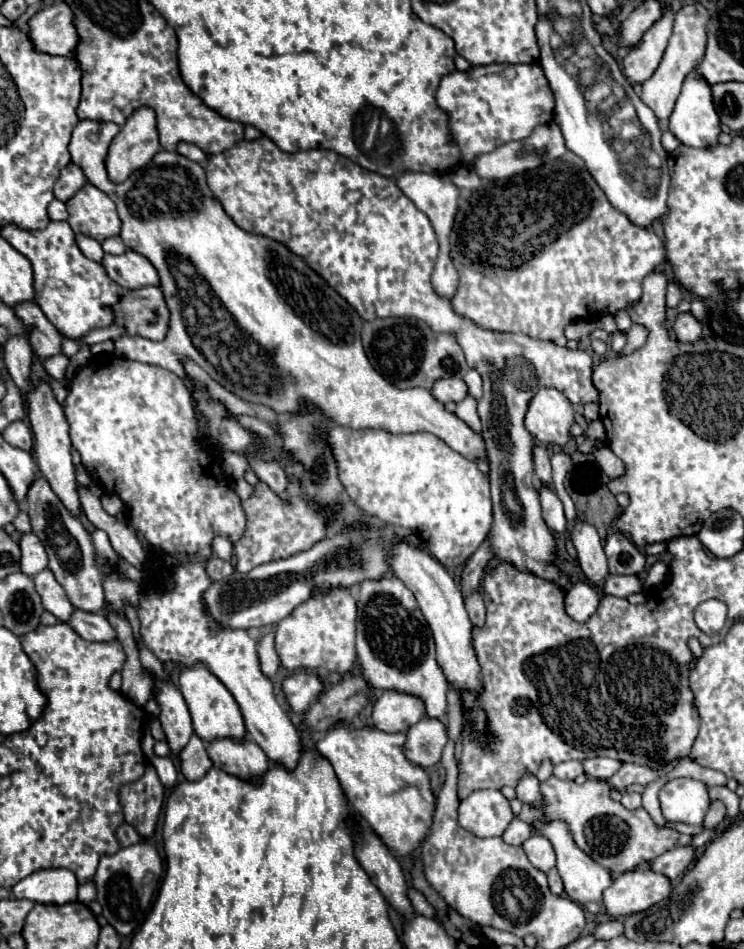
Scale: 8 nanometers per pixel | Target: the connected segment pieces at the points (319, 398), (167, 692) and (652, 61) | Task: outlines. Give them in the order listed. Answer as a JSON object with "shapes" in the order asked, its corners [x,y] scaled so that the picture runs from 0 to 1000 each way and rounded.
{"shapes":[[[[108,128],[99,138],[97,138],[97,149],[94,149],[94,163],[97,163],[97,170],[102,174],[108,174],[113,178],[113,184],[118,187],[118,191],[124,195],[129,195],[134,201],[140,201],[153,214],[156,214],[156,220],[159,220],[159,229],[164,233],[164,243],[161,243],[161,250],[167,254],[169,260],[175,260],[177,264],[185,264],[188,269],[199,271],[199,275],[204,275],[207,283],[212,287],[215,292],[215,305],[220,309],[220,315],[226,319],[226,326],[228,326],[228,349],[226,353],[220,355],[220,359],[202,359],[202,357],[194,357],[194,355],[175,355],[175,353],[164,353],[159,359],[156,359],[156,374],[161,376],[169,376],[169,378],[177,378],[177,380],[188,380],[188,383],[202,383],[202,385],[212,385],[212,387],[220,387],[237,395],[242,395],[242,398],[253,408],[255,414],[258,414],[258,401],[251,393],[245,391],[245,383],[242,378],[245,376],[255,376],[261,378],[288,401],[293,401],[298,408],[304,408],[306,412],[317,414],[323,420],[333,423],[333,425],[347,425],[347,427],[360,427],[363,431],[368,431],[371,435],[401,435],[406,431],[406,425],[417,425],[422,427],[438,442],[449,444],[452,448],[462,448],[462,450],[470,450],[470,452],[516,452],[516,454],[524,454],[524,456],[562,456],[562,454],[573,454],[573,456],[581,456],[586,460],[591,460],[605,473],[616,475],[618,479],[624,479],[626,484],[634,484],[634,486],[642,486],[642,484],[656,484],[656,477],[653,477],[653,469],[651,469],[651,460],[645,456],[640,456],[637,452],[632,452],[624,444],[618,444],[610,435],[602,435],[594,425],[589,425],[575,410],[535,410],[532,406],[522,404],[505,389],[500,389],[492,372],[489,372],[489,366],[487,366],[487,359],[484,359],[484,347],[487,347],[487,334],[478,330],[478,326],[470,323],[470,319],[465,315],[460,315],[427,288],[422,288],[403,271],[398,271],[392,264],[387,264],[379,256],[374,254],[366,254],[355,248],[339,248],[339,246],[331,246],[325,243],[304,224],[296,212],[285,205],[285,201],[280,199],[277,195],[277,182],[274,182],[274,176],[263,170],[255,170],[250,168],[247,163],[242,161],[234,161],[234,159],[212,159],[210,165],[204,165],[204,170],[180,180],[167,193],[148,193],[145,187],[142,187],[142,176],[140,176],[140,168],[142,168],[142,161],[145,161],[145,153],[151,149],[151,144],[157,142],[161,138],[159,132],[153,130],[132,130],[132,128]]],[[[207,718],[207,726],[212,726],[210,739],[215,741],[215,762],[223,783],[228,785],[228,791],[239,796],[261,772],[255,749],[237,722]]],[[[895,7],[890,20],[882,22],[852,50],[847,50],[836,64],[836,77],[849,90],[863,90],[879,79],[903,37],[903,24],[906,14]]]]}

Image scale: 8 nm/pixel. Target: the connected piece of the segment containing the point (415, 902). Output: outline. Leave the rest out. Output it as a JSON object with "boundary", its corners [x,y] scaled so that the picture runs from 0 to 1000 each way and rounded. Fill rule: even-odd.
{"boundary":[[[551,935],[551,937],[548,937],[548,947],[551,947],[551,952],[554,952],[554,956],[556,956],[556,960],[559,960],[559,962],[573,964],[573,966],[583,966],[581,956],[575,954],[573,945],[570,945],[567,941],[562,941],[556,935]]]}

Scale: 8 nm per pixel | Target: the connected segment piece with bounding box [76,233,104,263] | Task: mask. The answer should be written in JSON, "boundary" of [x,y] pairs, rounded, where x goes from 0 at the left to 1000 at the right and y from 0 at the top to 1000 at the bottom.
{"boundary":[[[102,248],[102,258],[108,260],[108,264],[118,271],[118,273],[124,273],[124,275],[137,275],[137,271],[140,271],[140,264],[137,264],[137,260],[134,260],[134,256],[129,254],[129,252],[124,252],[124,250],[113,250],[113,248]]]}

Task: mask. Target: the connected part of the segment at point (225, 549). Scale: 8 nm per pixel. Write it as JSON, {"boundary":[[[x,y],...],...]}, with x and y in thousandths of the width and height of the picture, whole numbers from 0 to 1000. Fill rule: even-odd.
{"boundary":[[[290,566],[290,570],[288,570],[288,585],[301,589],[301,591],[309,591],[315,587],[315,579],[306,572],[304,566]]]}

